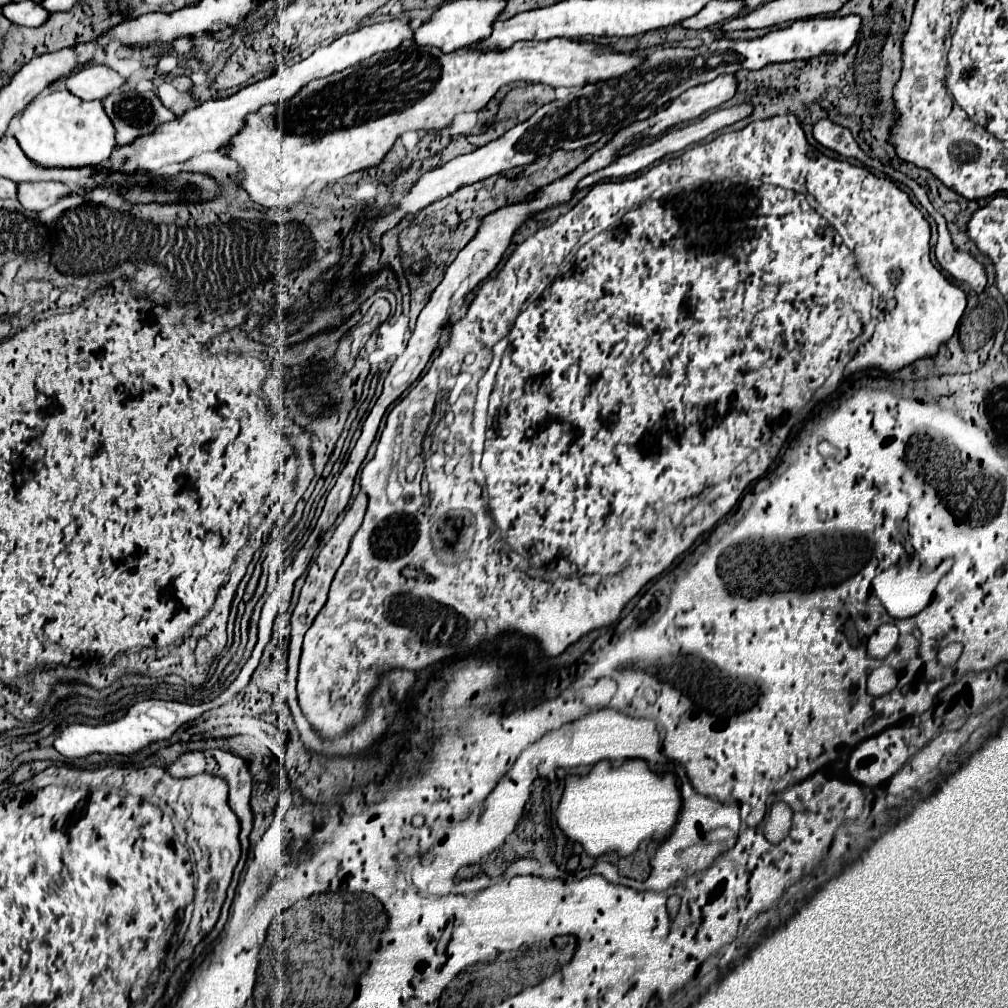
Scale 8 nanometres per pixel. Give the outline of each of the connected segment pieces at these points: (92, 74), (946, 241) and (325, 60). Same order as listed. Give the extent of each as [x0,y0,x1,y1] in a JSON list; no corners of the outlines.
[[64,65,124,101],[910,185,986,293],[94,17,414,175]]

